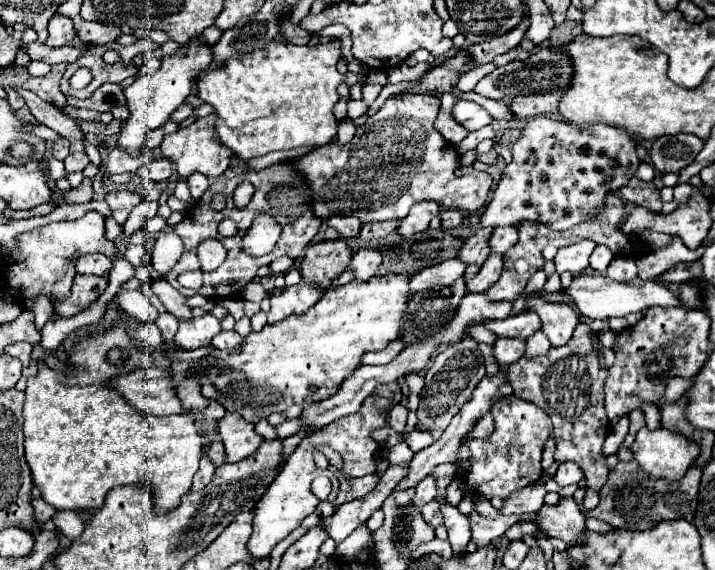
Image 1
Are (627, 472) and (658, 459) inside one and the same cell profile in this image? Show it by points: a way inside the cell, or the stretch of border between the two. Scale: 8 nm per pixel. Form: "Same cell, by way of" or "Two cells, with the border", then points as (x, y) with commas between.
Two cells, with the border (634, 460), (651, 477), (663, 478), (669, 481), (680, 481), (692, 467), (692, 464), (694, 464)

